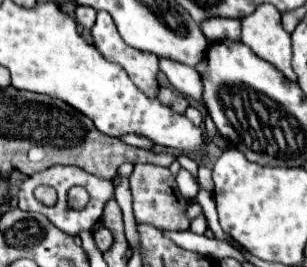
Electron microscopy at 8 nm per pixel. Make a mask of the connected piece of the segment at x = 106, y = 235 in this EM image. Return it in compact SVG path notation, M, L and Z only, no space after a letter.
M102 227L100 230L93 234L94 240L96 241L97 247L100 250L108 251L112 246L113 237L108 229Z

